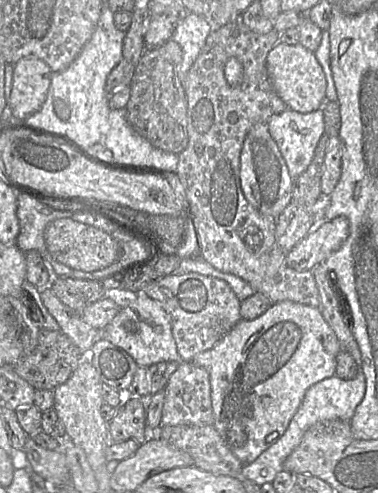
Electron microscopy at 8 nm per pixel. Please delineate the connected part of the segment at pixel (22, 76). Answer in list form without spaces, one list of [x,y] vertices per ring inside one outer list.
[[[35,56],[24,57],[14,64],[12,91],[8,100],[14,117],[26,119],[42,107],[52,75],[47,63]]]

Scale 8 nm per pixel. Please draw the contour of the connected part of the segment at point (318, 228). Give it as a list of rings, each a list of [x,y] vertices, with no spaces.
[[[344,216],[319,222],[287,255],[288,267],[297,271],[312,271],[320,262],[336,252],[350,233]]]

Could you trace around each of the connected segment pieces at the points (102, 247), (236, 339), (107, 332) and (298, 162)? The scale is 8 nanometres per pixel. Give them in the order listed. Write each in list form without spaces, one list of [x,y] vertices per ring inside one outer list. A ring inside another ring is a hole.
[[[70,218],[57,219],[49,223],[44,231],[44,240],[48,252],[56,261],[75,270],[102,270],[119,257],[119,245],[110,234]]]
[[[287,300],[272,304],[266,312],[253,320],[241,319],[213,348],[195,355],[190,363],[204,368],[209,373],[213,410],[213,426],[229,450],[244,465],[246,465],[255,461],[263,451],[269,448],[279,437],[284,434],[291,419],[301,405],[306,391],[314,384],[335,375],[336,357],[341,350],[342,346],[337,339],[335,332],[326,322],[319,308]]]
[[[106,289],[104,298],[111,299],[121,309],[113,320],[103,328],[103,339],[126,351],[139,367],[165,361],[182,362],[172,334],[171,318],[159,301],[151,299],[145,291],[134,294],[125,289]]]
[[[287,108],[269,118],[268,128],[286,162],[290,177],[294,180],[308,168],[319,140],[325,134],[323,109],[300,113]]]

